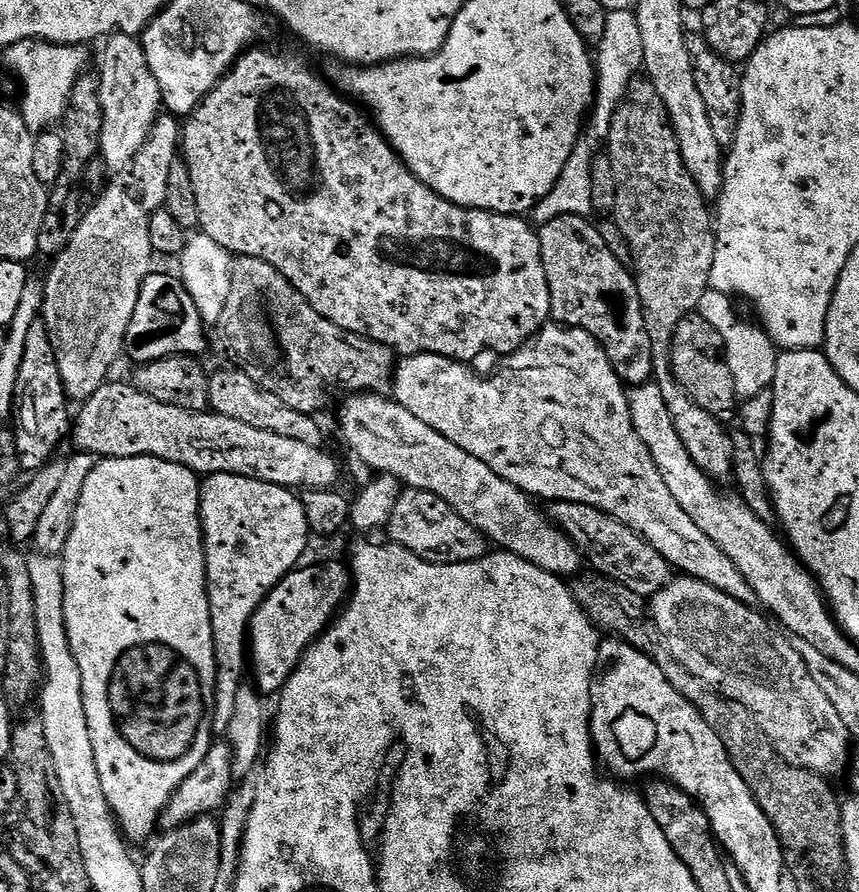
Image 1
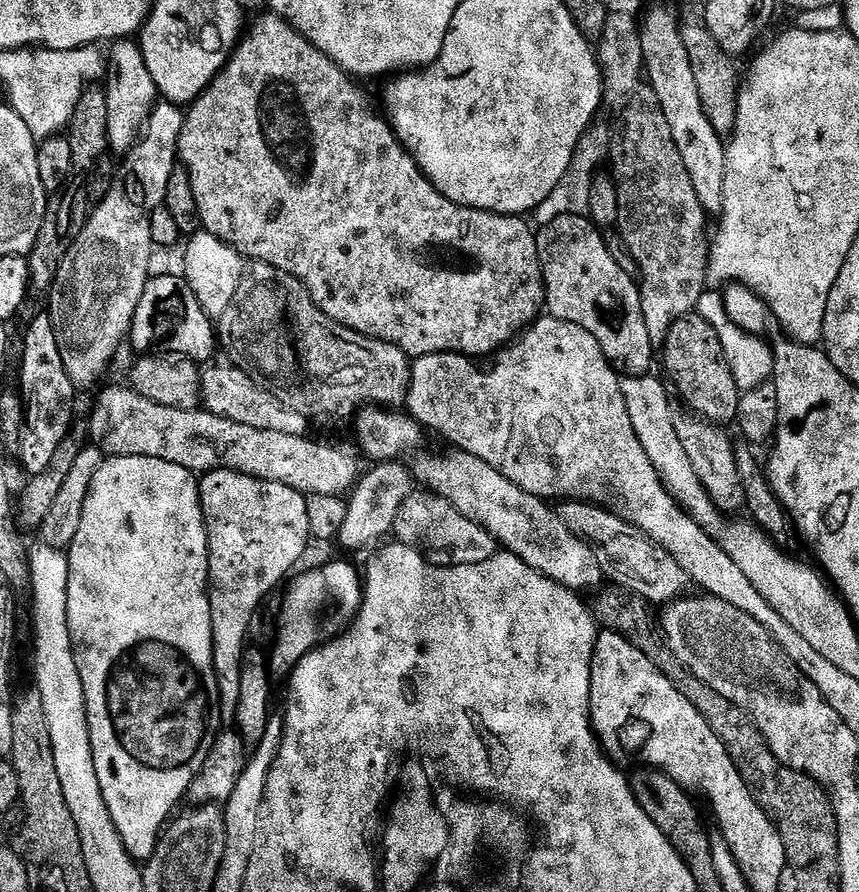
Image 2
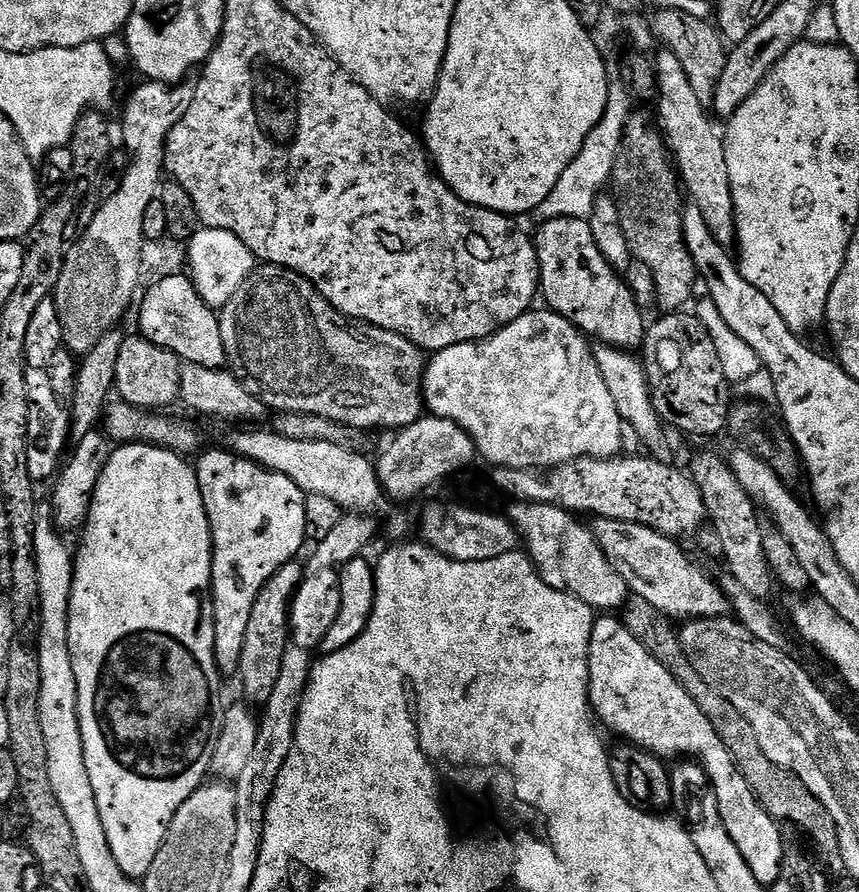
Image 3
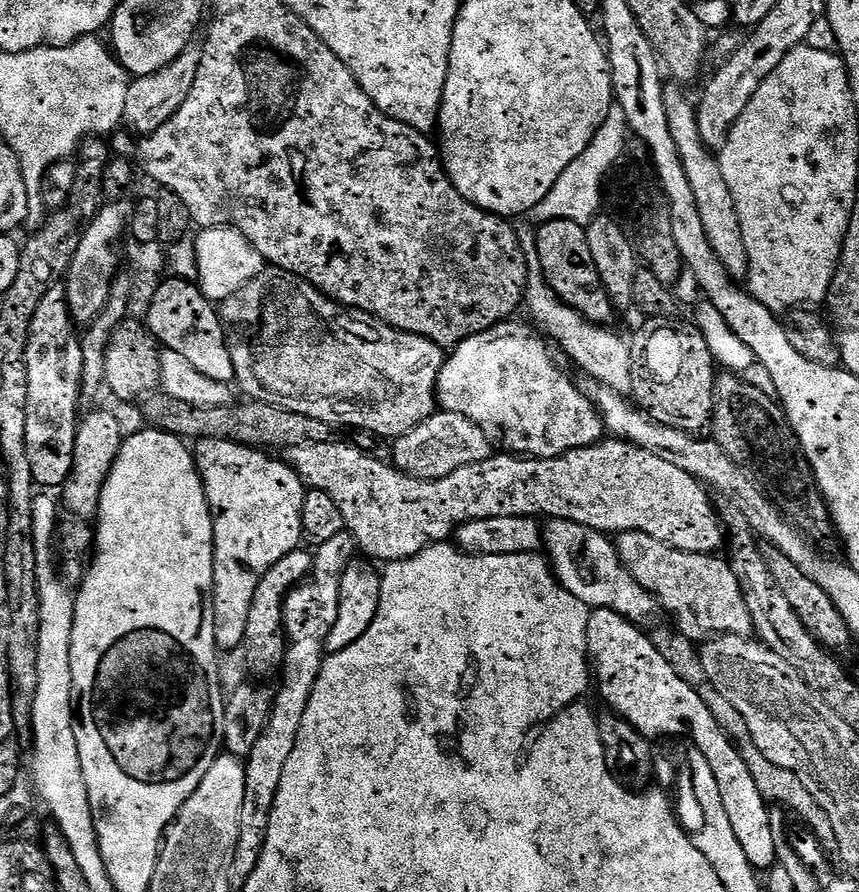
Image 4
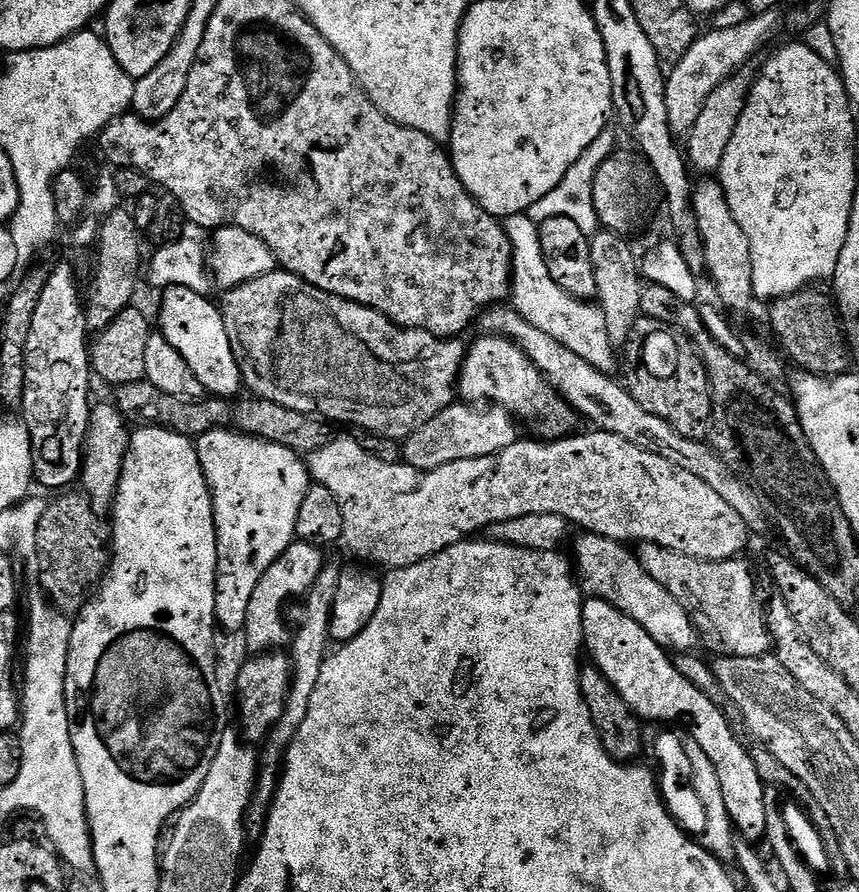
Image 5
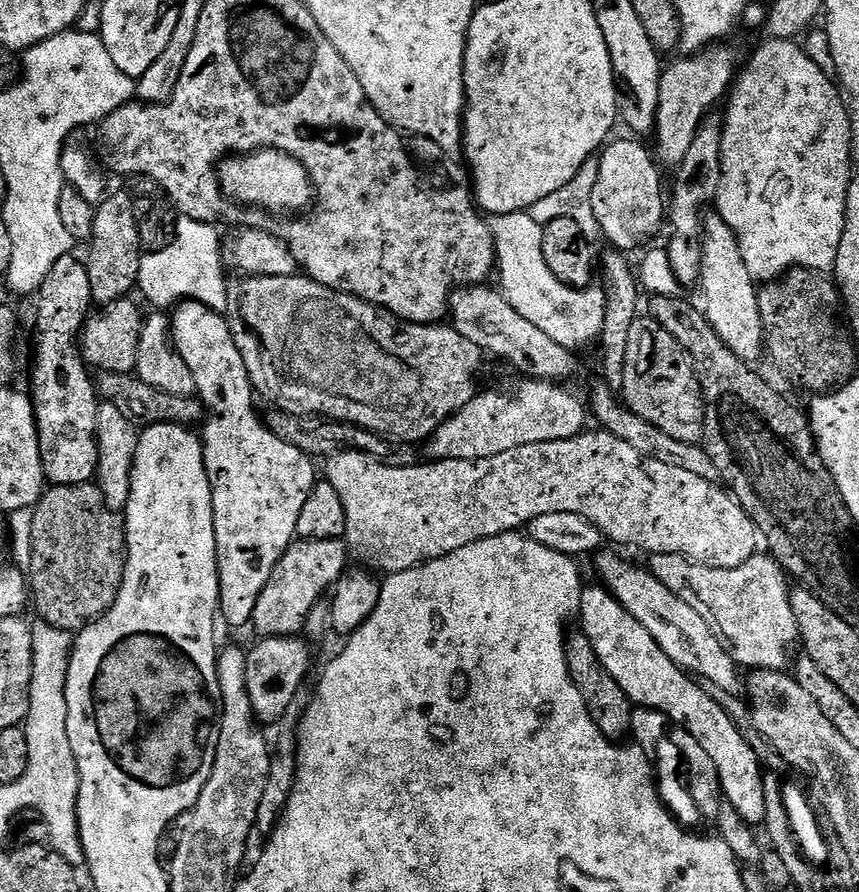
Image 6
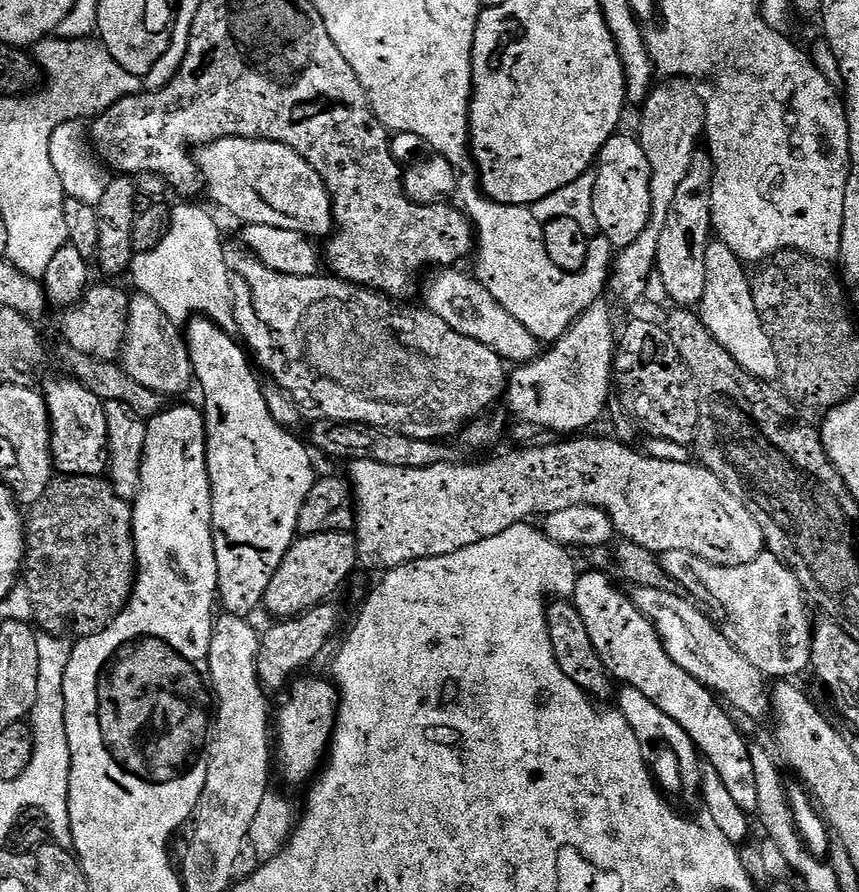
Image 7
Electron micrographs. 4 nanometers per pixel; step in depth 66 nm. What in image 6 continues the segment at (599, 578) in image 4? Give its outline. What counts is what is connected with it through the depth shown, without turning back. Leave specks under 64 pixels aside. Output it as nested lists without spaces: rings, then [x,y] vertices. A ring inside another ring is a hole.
[[[604,550],[595,557],[596,572],[600,575],[599,583],[612,593],[612,597],[662,646],[668,657],[683,668],[685,672],[700,680],[709,680],[722,690],[739,693],[742,688],[742,672],[730,658],[723,640],[716,635],[715,630],[706,626],[706,621],[698,615],[698,610],[690,610],[674,590],[666,590],[662,582],[647,567],[639,568],[628,560]]]

